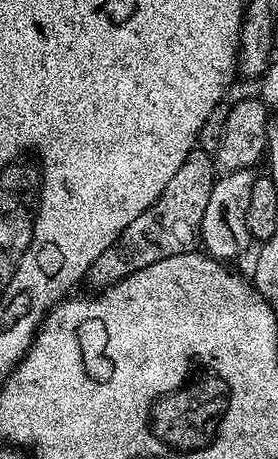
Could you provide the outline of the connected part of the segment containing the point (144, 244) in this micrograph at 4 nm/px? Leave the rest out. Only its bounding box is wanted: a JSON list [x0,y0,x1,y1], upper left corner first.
[87,148,214,288]

